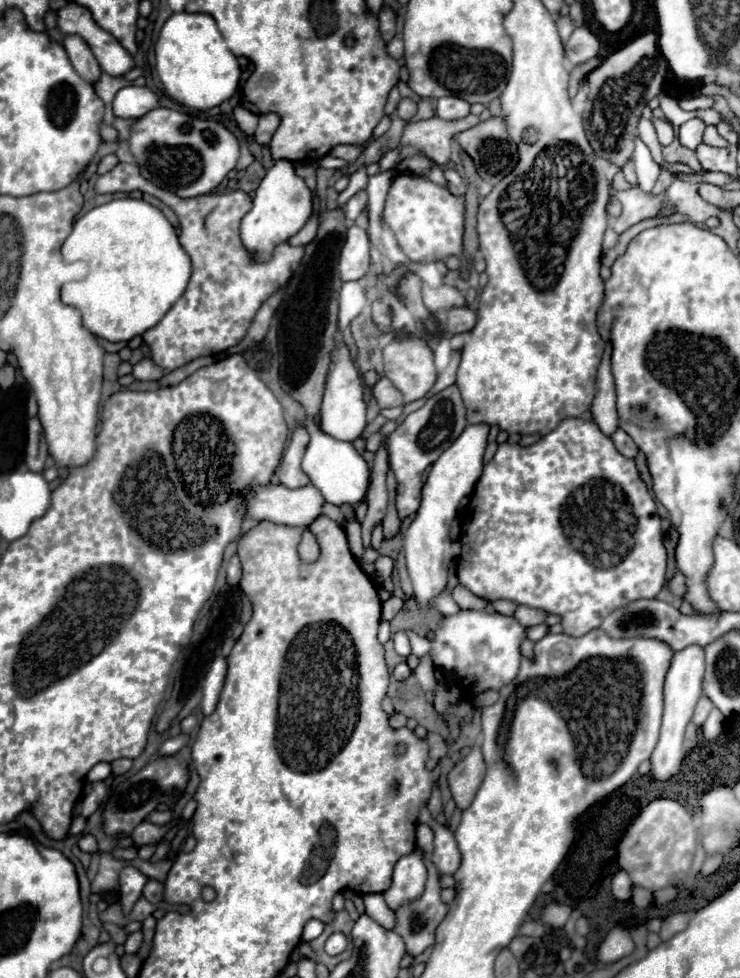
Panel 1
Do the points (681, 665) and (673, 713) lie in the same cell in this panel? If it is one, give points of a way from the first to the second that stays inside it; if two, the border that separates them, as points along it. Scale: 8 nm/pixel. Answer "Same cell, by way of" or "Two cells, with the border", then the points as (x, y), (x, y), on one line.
Same cell, by way of (677, 690)

